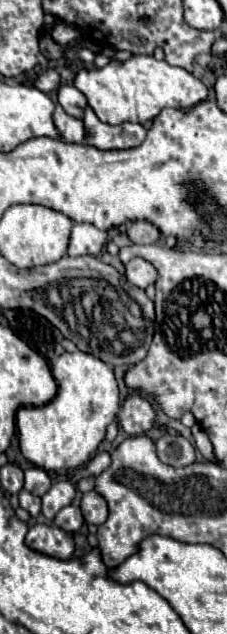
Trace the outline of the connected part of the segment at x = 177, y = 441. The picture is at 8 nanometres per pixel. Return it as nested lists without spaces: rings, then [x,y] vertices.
[[[165,434],[159,440],[155,440],[155,450],[157,450],[159,460],[163,464],[173,466],[173,468],[189,466],[189,464],[195,462],[195,448],[183,436]]]

